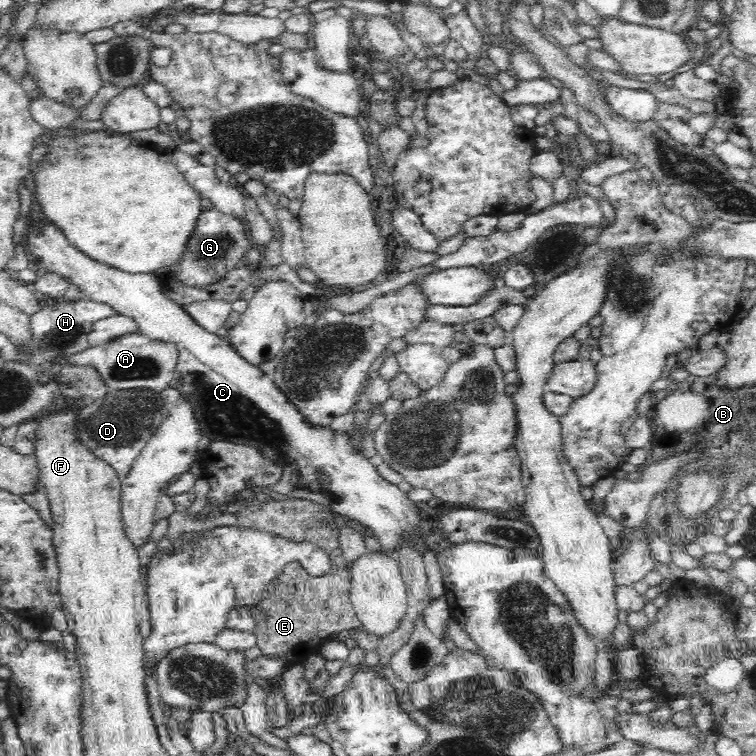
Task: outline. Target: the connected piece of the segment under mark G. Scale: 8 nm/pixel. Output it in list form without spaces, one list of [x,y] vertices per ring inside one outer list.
[[[205,210],[198,215],[196,226],[185,242],[180,258],[170,266],[160,267],[153,273],[159,280],[177,280],[189,288],[204,288],[208,284],[220,282],[230,270],[238,266],[238,262],[248,252],[249,233],[246,233],[246,222],[236,215],[222,214],[219,210]]]

